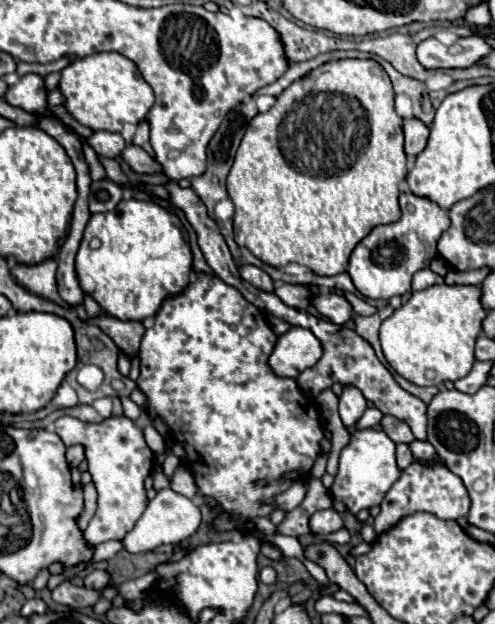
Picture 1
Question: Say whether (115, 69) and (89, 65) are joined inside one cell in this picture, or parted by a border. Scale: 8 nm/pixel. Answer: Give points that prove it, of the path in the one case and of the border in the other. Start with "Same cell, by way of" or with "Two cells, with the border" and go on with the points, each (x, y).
Same cell, by way of (93, 69)

